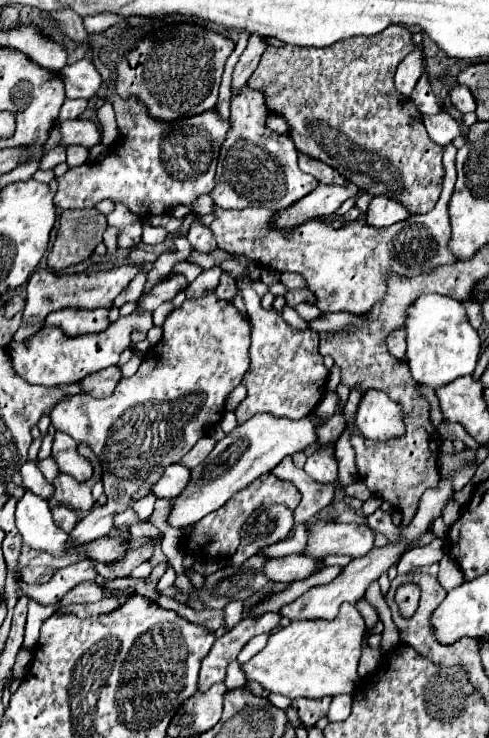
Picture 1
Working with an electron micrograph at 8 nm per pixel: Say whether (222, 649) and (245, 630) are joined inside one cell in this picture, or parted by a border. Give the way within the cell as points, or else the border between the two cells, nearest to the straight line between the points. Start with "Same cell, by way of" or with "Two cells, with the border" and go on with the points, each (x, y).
Same cell, by way of (236, 645)

